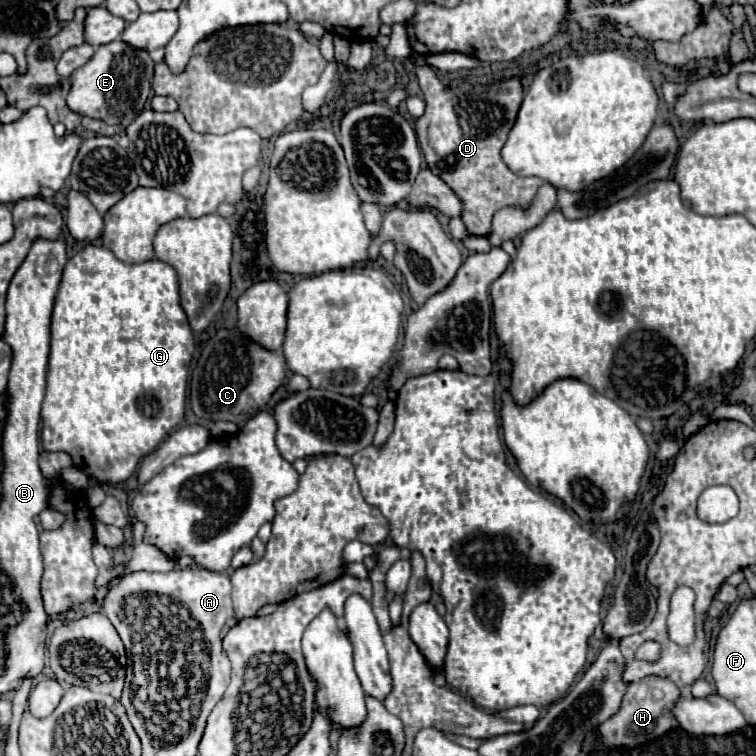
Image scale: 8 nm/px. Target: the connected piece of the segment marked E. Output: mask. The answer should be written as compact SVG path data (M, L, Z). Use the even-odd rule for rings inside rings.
M122 39L100 45L94 57L70 75L70 93L66 97L66 105L80 115L102 119L108 125L128 127L144 109L150 97L152 71L154 61L148 57L146 51L130 47Z

